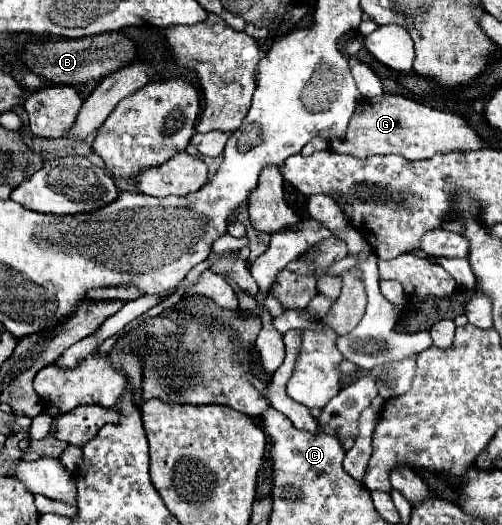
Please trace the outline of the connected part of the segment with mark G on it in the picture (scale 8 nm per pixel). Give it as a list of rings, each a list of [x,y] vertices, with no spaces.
[[[381,94],[377,98],[363,98],[357,104],[345,138],[331,140],[329,148],[337,154],[351,154],[355,158],[367,158],[375,154],[399,154],[407,160],[425,160],[433,158],[435,154],[453,150],[477,150],[483,148],[483,142],[457,114],[429,108],[405,96]]]

